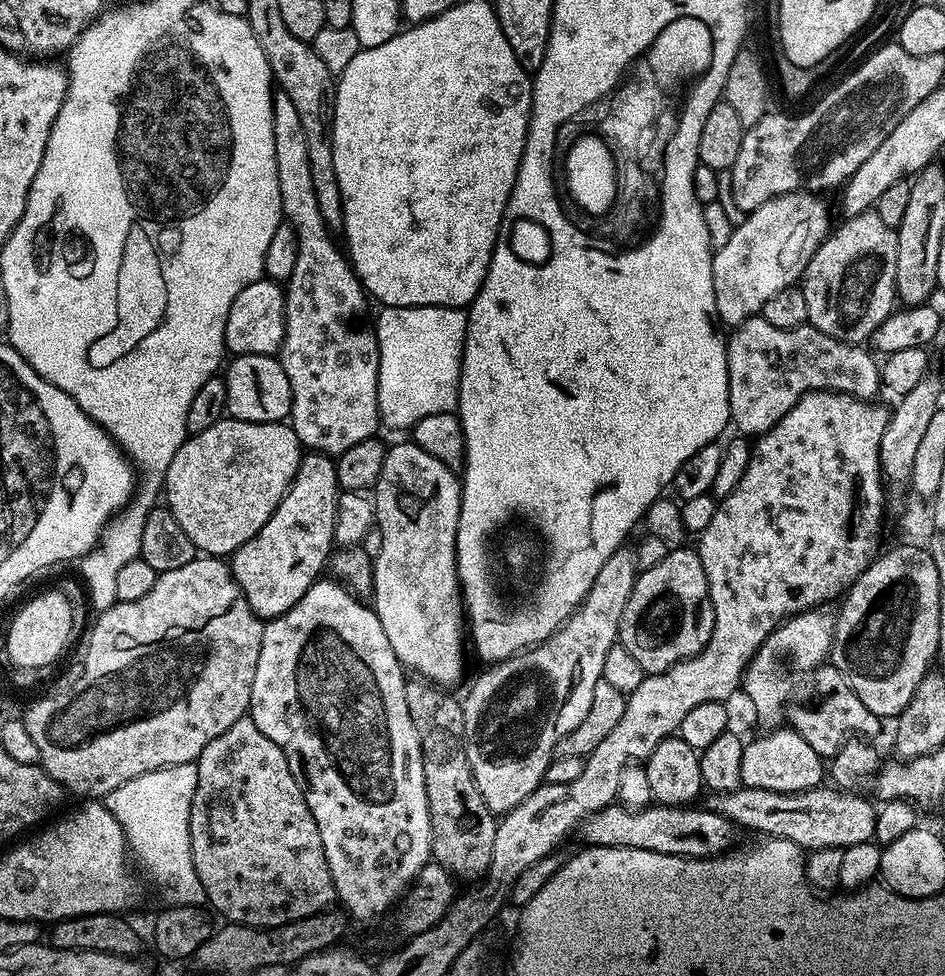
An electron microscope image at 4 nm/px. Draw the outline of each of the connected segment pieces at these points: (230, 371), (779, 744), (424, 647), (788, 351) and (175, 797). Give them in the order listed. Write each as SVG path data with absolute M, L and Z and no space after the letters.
M262 353L233 355L227 361L222 375L226 382L227 415L231 419L279 424L291 417L290 378L286 378L286 370L282 370L279 359L275 355Z
M781 726L765 731L757 740L748 740L742 754L742 774L740 783L746 788L761 788L775 792L805 792L821 787L826 776L826 764L821 756L791 727Z
M415 442L391 445L386 454L386 462L382 462L382 474L378 474L378 482L374 489L374 507L376 519L374 524L382 530L382 550L372 561L371 595L376 595L374 607L378 614L378 622L382 622L382 630L386 630L386 638L390 641L390 650L398 658L398 662L409 673L423 678L437 686L452 686L460 680L464 672L464 644L466 648L466 613L460 590L460 579L456 573L456 535L458 534L458 518L460 517L461 481L453 469L447 468L438 458L426 454Z
M757 314L749 320L744 320L741 324L735 325L733 332L736 333L734 333L733 336L729 335L726 340L728 346L728 401L730 402L730 424L733 429L736 427L735 431L745 438L755 438L761 436L764 432L769 432L807 392L826 392L831 390L833 392L845 392L847 396L857 396L860 400L871 401L873 397L875 397L872 395L878 390L881 391L880 364L878 360L875 360L877 357L873 355L867 347L859 344L847 344L838 338L830 338L830 334L822 334L822 330L818 330L810 323L804 323L792 329L783 329L781 327L772 326L770 322L764 320L762 315Z
M195 763L176 764L173 768L159 768L153 772L142 774L138 778L130 778L122 786L110 790L103 797L102 803L108 807L110 814L124 831L131 859L140 863L140 868L152 879L156 888L161 888L166 895L172 896L171 903L203 905L206 901L206 890L202 890L202 882L198 879L198 870L194 870L194 858L190 846L190 810L194 790L198 786L198 770Z

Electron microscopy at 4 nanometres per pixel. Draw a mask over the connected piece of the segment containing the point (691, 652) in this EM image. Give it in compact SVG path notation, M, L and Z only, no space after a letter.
M676 546L657 565L645 568L637 575L626 608L622 610L618 642L630 650L631 656L637 660L638 666L642 666L645 674L665 672L678 662L697 656L706 646L713 626L714 610L708 597L708 583L702 570L700 553L693 549L691 552L688 546Z

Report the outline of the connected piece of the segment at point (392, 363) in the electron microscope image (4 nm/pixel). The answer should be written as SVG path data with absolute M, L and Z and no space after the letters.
M387 306L379 309L380 317L374 320L374 331L378 350L380 351L380 385L378 386L378 410L380 411L380 423L387 428L404 428L411 430L416 423L430 414L442 414L443 412L456 412L460 403L460 367L464 361L464 343L468 333L468 314L462 308L443 308L442 306L414 306L413 308L390 308Z

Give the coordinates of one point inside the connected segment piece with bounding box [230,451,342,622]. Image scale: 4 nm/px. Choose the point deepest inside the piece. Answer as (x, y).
(282, 561)

